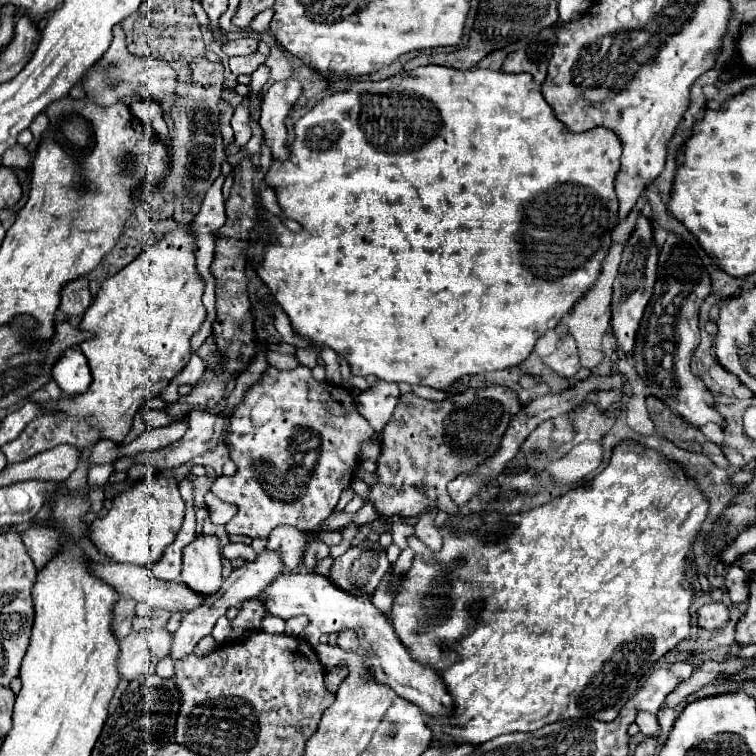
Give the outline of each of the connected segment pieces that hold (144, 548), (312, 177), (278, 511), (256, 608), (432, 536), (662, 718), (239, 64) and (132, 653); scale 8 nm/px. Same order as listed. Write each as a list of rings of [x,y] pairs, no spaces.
[[[163,475],[145,476],[136,481],[127,491],[113,499],[113,507],[101,519],[91,523],[91,541],[99,551],[111,557],[115,563],[133,563],[151,567],[157,563],[181,529],[185,517],[185,503],[179,495],[177,481]]]
[[[429,65],[429,67],[417,67],[413,71],[401,71],[399,75],[389,77],[387,81],[351,83],[345,91],[339,91],[339,93],[333,93],[331,97],[325,97],[307,115],[297,119],[295,121],[295,141],[291,143],[291,159],[285,161],[285,163],[273,161],[273,165],[267,173],[267,183],[271,187],[275,187],[285,217],[301,223],[303,231],[292,232],[288,230],[269,237],[263,259],[255,267],[259,269],[259,277],[271,289],[277,303],[289,315],[291,327],[301,337],[309,337],[315,345],[327,345],[327,347],[335,349],[337,353],[341,353],[349,361],[353,375],[363,375],[363,377],[365,375],[375,375],[383,381],[393,381],[393,383],[411,383],[411,385],[429,385],[429,387],[435,387],[435,389],[447,389],[453,381],[461,379],[463,375],[501,371],[501,369],[509,369],[509,367],[515,367],[521,361],[525,361],[531,355],[531,351],[535,349],[537,337],[541,337],[549,329],[555,329],[561,323],[563,315],[567,315],[573,309],[573,305],[595,285],[595,281],[601,273],[601,265],[603,265],[603,261],[605,261],[605,257],[611,249],[611,243],[613,243],[611,229],[619,221],[619,215],[617,215],[619,213],[619,203],[617,203],[617,195],[615,195],[615,187],[613,187],[617,171],[619,171],[619,157],[621,157],[621,141],[617,139],[617,135],[613,135],[613,131],[605,131],[605,127],[593,127],[593,129],[581,131],[581,133],[565,129],[565,123],[561,123],[557,119],[557,115],[553,115],[553,107],[549,107],[549,103],[541,95],[541,85],[535,83],[535,79],[529,73],[517,73],[515,75],[515,73],[491,71],[491,69],[457,71],[457,69],[449,69],[449,67]]]
[[[303,365],[291,371],[269,367],[261,381],[247,391],[231,417],[227,443],[237,473],[233,477],[217,477],[211,487],[213,495],[221,501],[239,507],[239,513],[225,525],[227,533],[267,539],[279,525],[293,525],[301,531],[317,529],[319,523],[333,513],[343,489],[351,485],[353,471],[361,461],[361,443],[373,439],[373,435],[373,427],[369,427],[363,415],[359,415],[349,389],[337,387],[329,381],[315,381],[311,369]]]
[[[255,597],[255,599],[249,599],[243,603],[243,607],[239,609],[239,615],[231,621],[231,625],[233,625],[233,629],[257,631],[263,617],[265,617],[265,613],[261,611],[261,603],[257,603],[257,597]]]
[[[427,507],[421,515],[419,521],[415,525],[415,535],[431,549],[431,551],[439,551],[441,549],[441,531],[434,526],[435,515],[437,515],[439,507]]]
[[[667,707],[665,711],[659,711],[659,713],[657,713],[657,719],[659,719],[661,731],[663,731],[663,733],[669,733],[671,727],[673,727],[673,723],[675,723],[675,719],[677,719],[677,713]]]
[[[255,51],[253,55],[247,55],[247,57],[231,57],[229,59],[229,67],[235,75],[253,73],[261,63],[265,63],[265,55],[261,55],[259,51]]]
[[[167,629],[133,631],[125,639],[121,639],[121,677],[135,679],[137,675],[155,673],[157,663],[169,653],[171,645],[173,633],[169,633]]]

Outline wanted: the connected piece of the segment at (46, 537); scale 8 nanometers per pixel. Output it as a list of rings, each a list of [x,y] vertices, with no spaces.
[[[33,525],[21,533],[21,539],[23,539],[23,545],[27,547],[29,557],[37,565],[37,569],[41,569],[59,551],[57,533],[51,527]]]

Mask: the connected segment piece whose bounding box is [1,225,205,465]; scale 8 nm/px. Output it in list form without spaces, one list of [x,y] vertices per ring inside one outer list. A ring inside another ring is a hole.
[[[181,225],[163,235],[161,241],[143,251],[117,275],[105,279],[79,325],[97,335],[79,345],[89,359],[93,375],[89,391],[63,401],[45,403],[45,407],[59,411],[61,417],[37,417],[15,441],[3,445],[1,451],[9,465],[63,443],[75,445],[81,451],[99,439],[121,443],[137,409],[159,395],[189,363],[191,337],[205,321],[201,301],[205,283],[195,265],[195,241],[193,225]]]

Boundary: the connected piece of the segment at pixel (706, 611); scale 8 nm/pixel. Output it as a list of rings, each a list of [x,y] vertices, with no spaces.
[[[709,603],[699,611],[699,627],[703,629],[719,629],[729,621],[729,609],[725,603]]]

